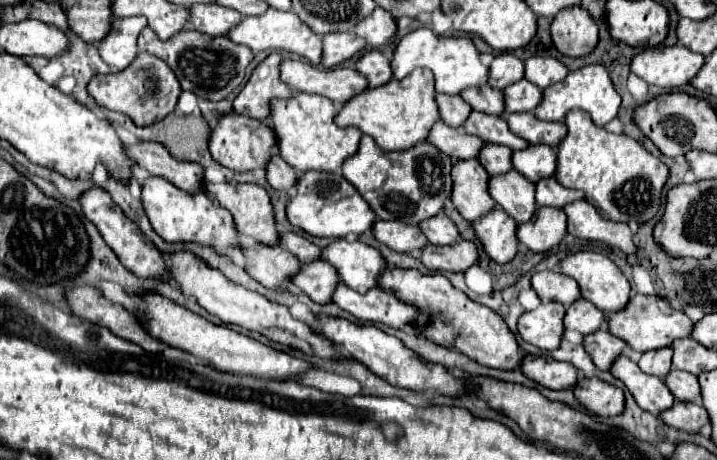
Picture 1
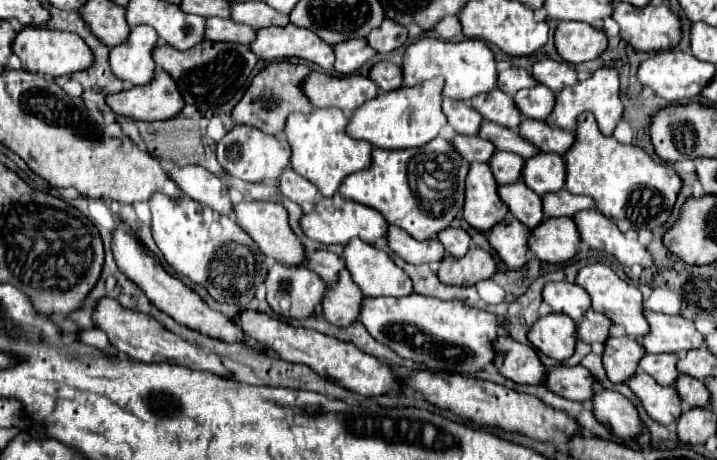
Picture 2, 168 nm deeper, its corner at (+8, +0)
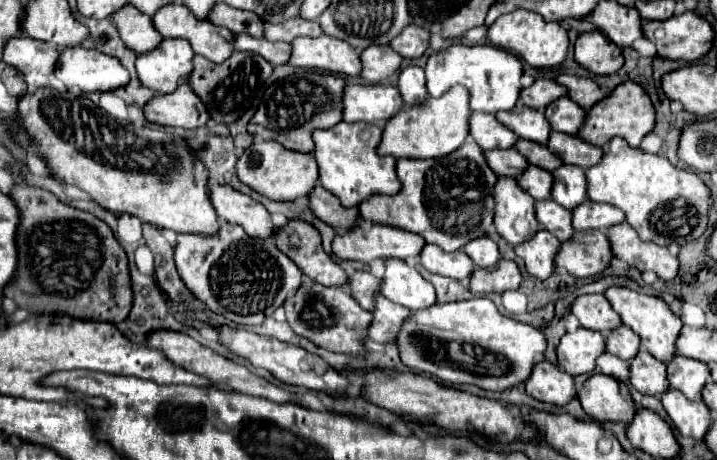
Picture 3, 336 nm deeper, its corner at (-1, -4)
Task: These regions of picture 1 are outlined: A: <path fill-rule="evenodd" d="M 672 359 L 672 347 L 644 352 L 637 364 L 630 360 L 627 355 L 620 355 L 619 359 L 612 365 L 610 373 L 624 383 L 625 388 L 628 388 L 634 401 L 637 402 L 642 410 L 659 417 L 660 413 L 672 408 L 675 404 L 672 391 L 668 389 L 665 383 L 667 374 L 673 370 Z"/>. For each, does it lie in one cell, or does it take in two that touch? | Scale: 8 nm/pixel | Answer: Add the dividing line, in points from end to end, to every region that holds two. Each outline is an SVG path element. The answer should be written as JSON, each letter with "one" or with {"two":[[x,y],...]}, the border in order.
{"A":{"two":[[637,363],[646,373],[656,375],[664,380]]}}

